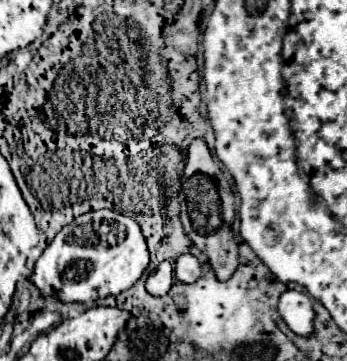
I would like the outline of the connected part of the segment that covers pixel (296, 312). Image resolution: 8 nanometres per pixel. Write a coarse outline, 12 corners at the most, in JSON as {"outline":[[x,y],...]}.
{"outline":[[286,290],[278,312],[298,336],[314,334],[310,296]]}

